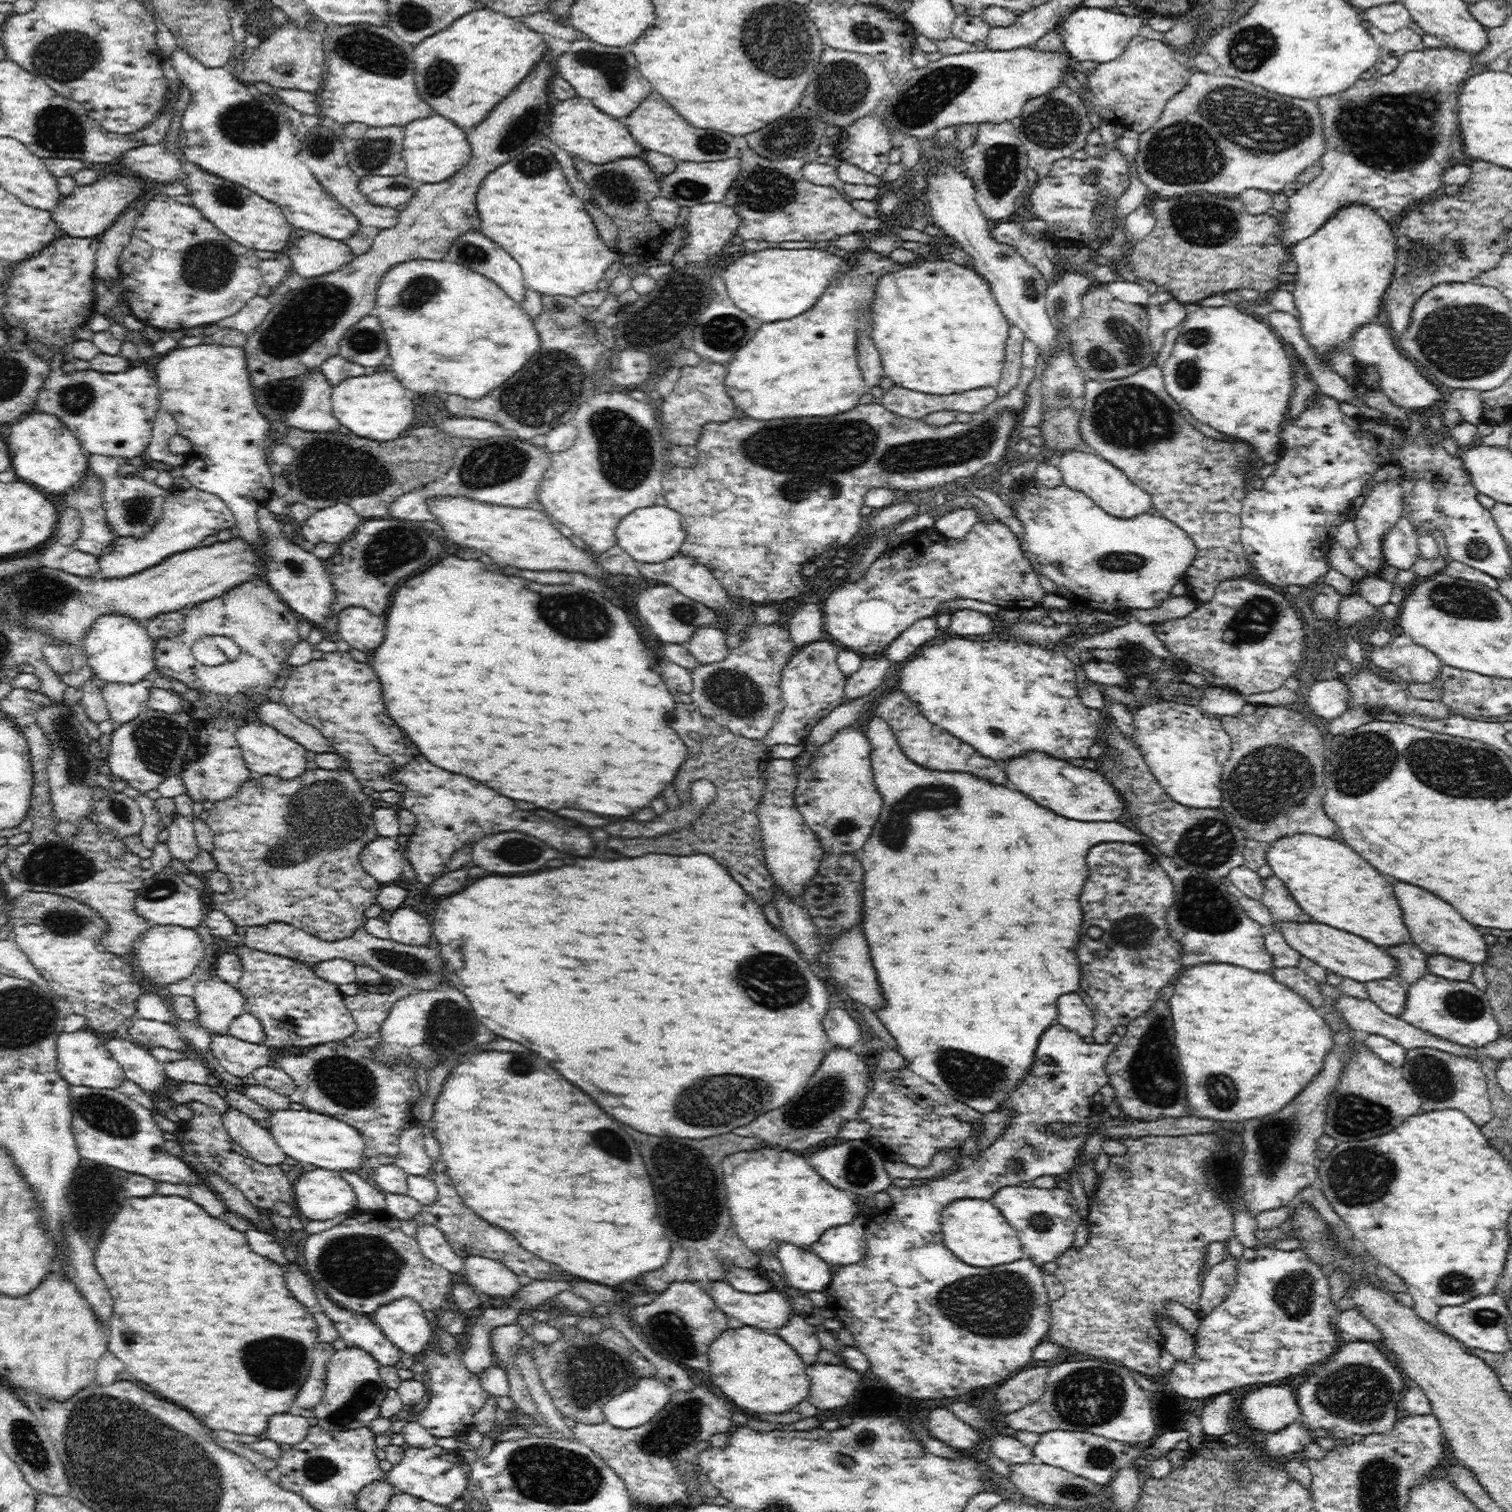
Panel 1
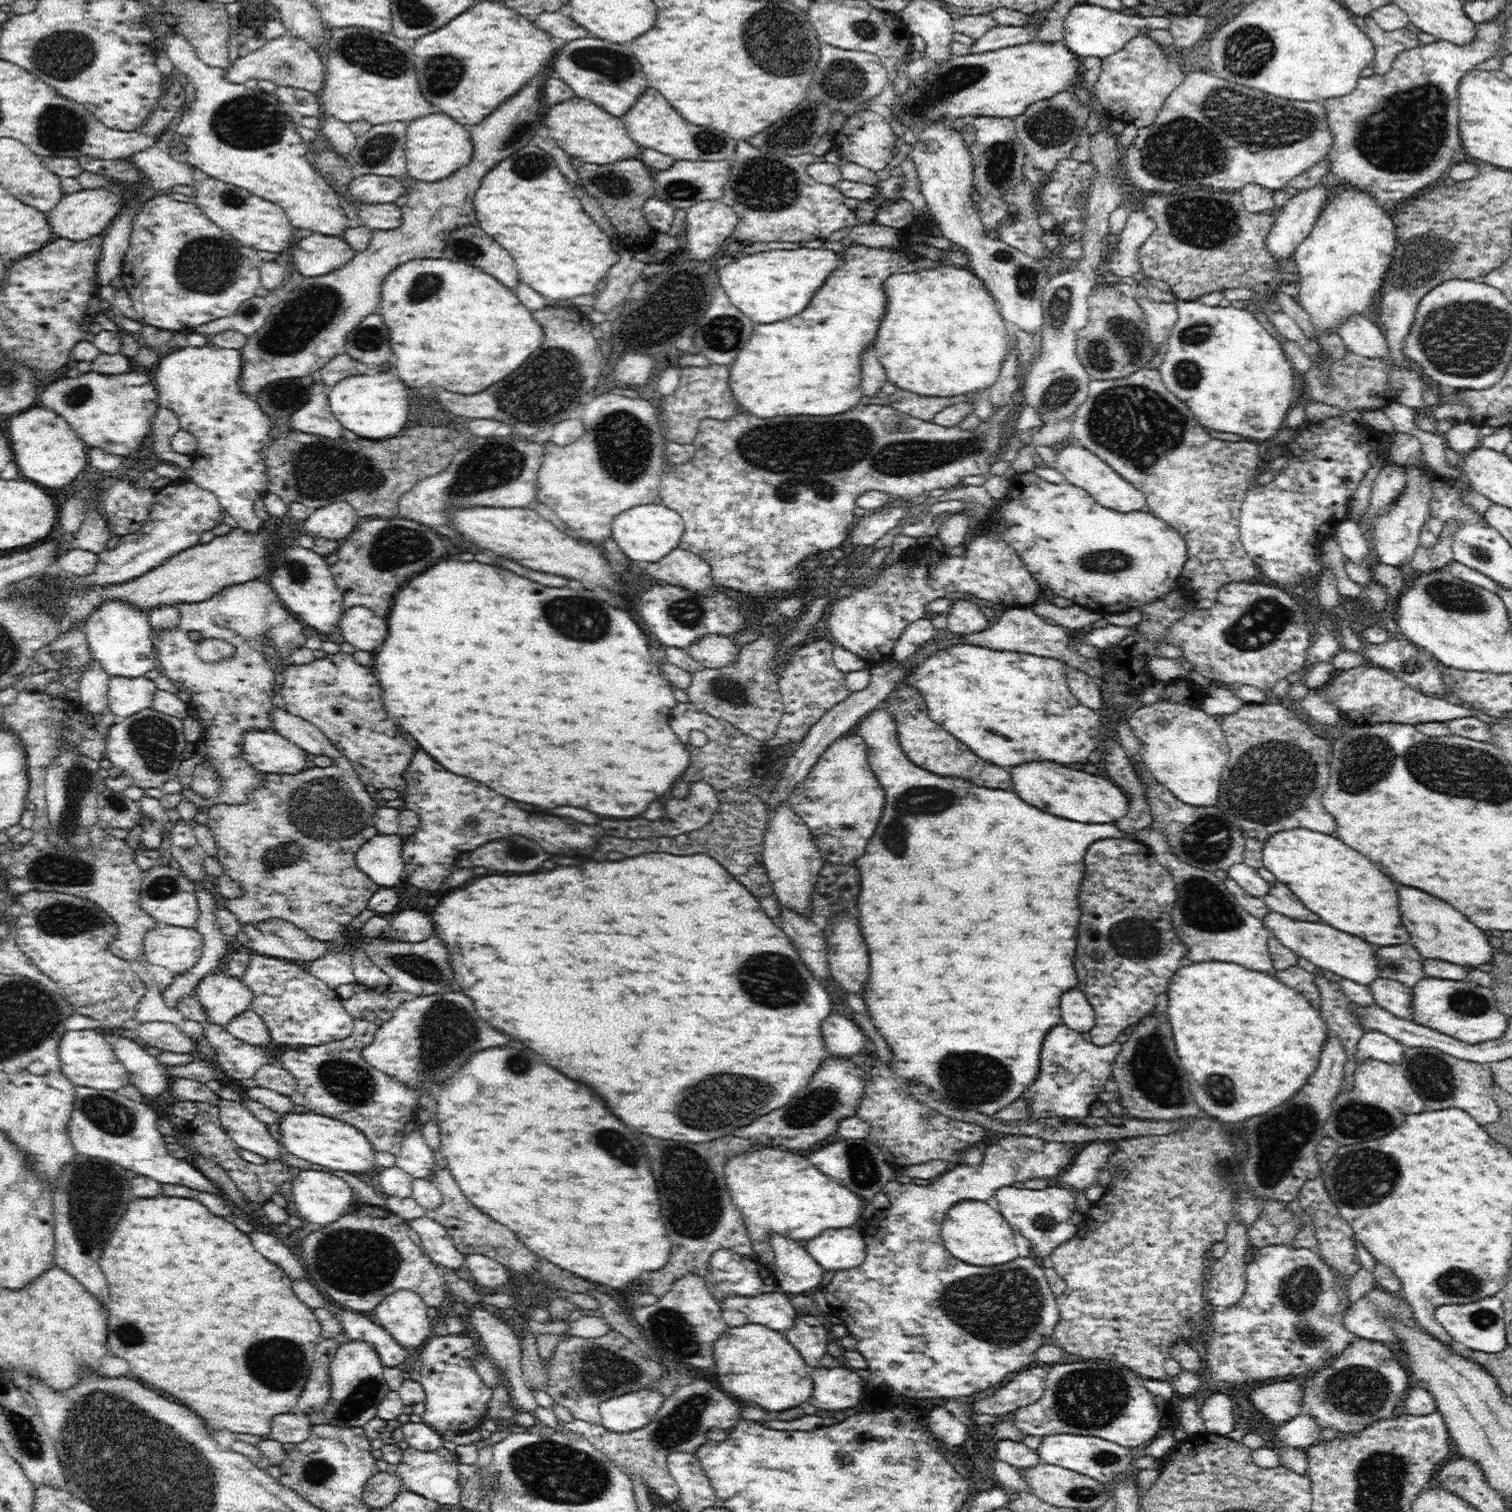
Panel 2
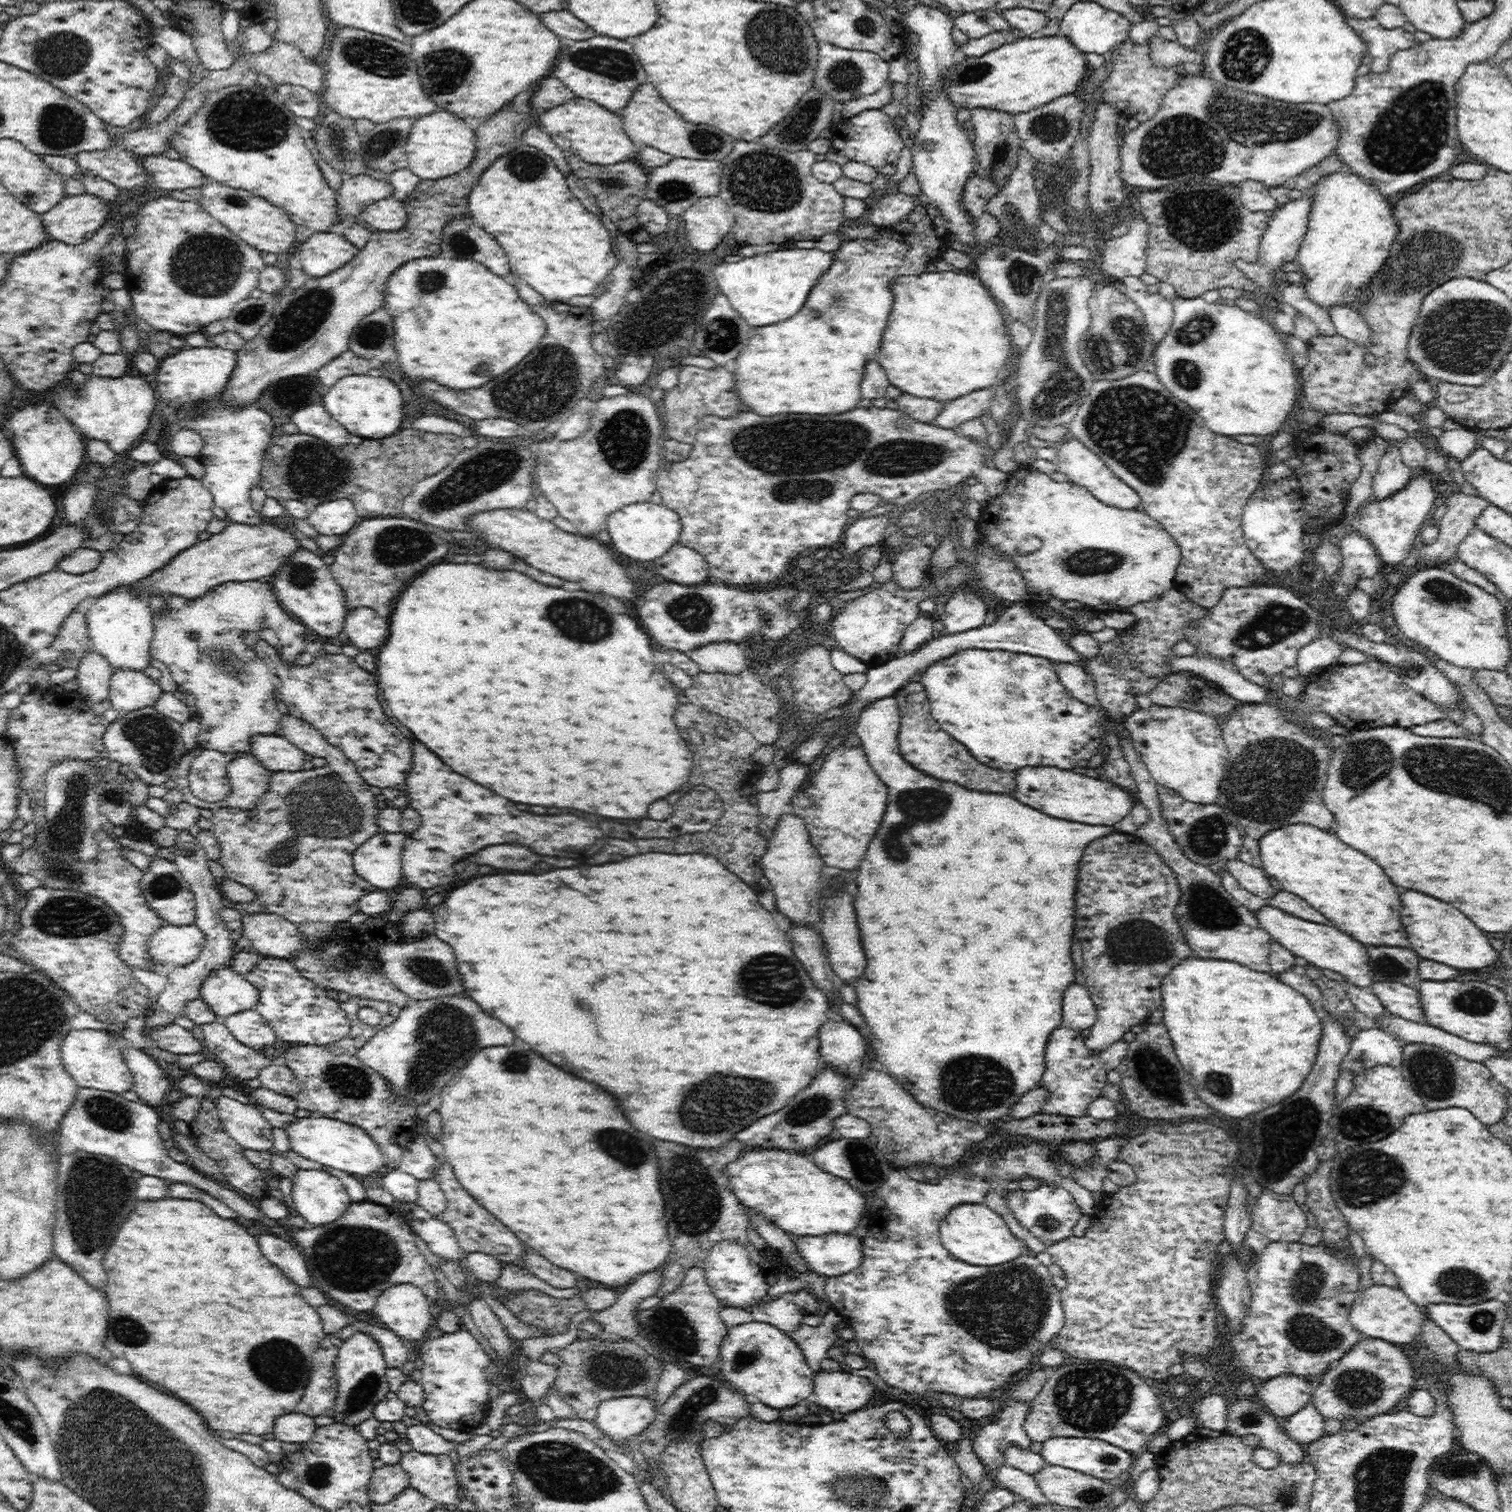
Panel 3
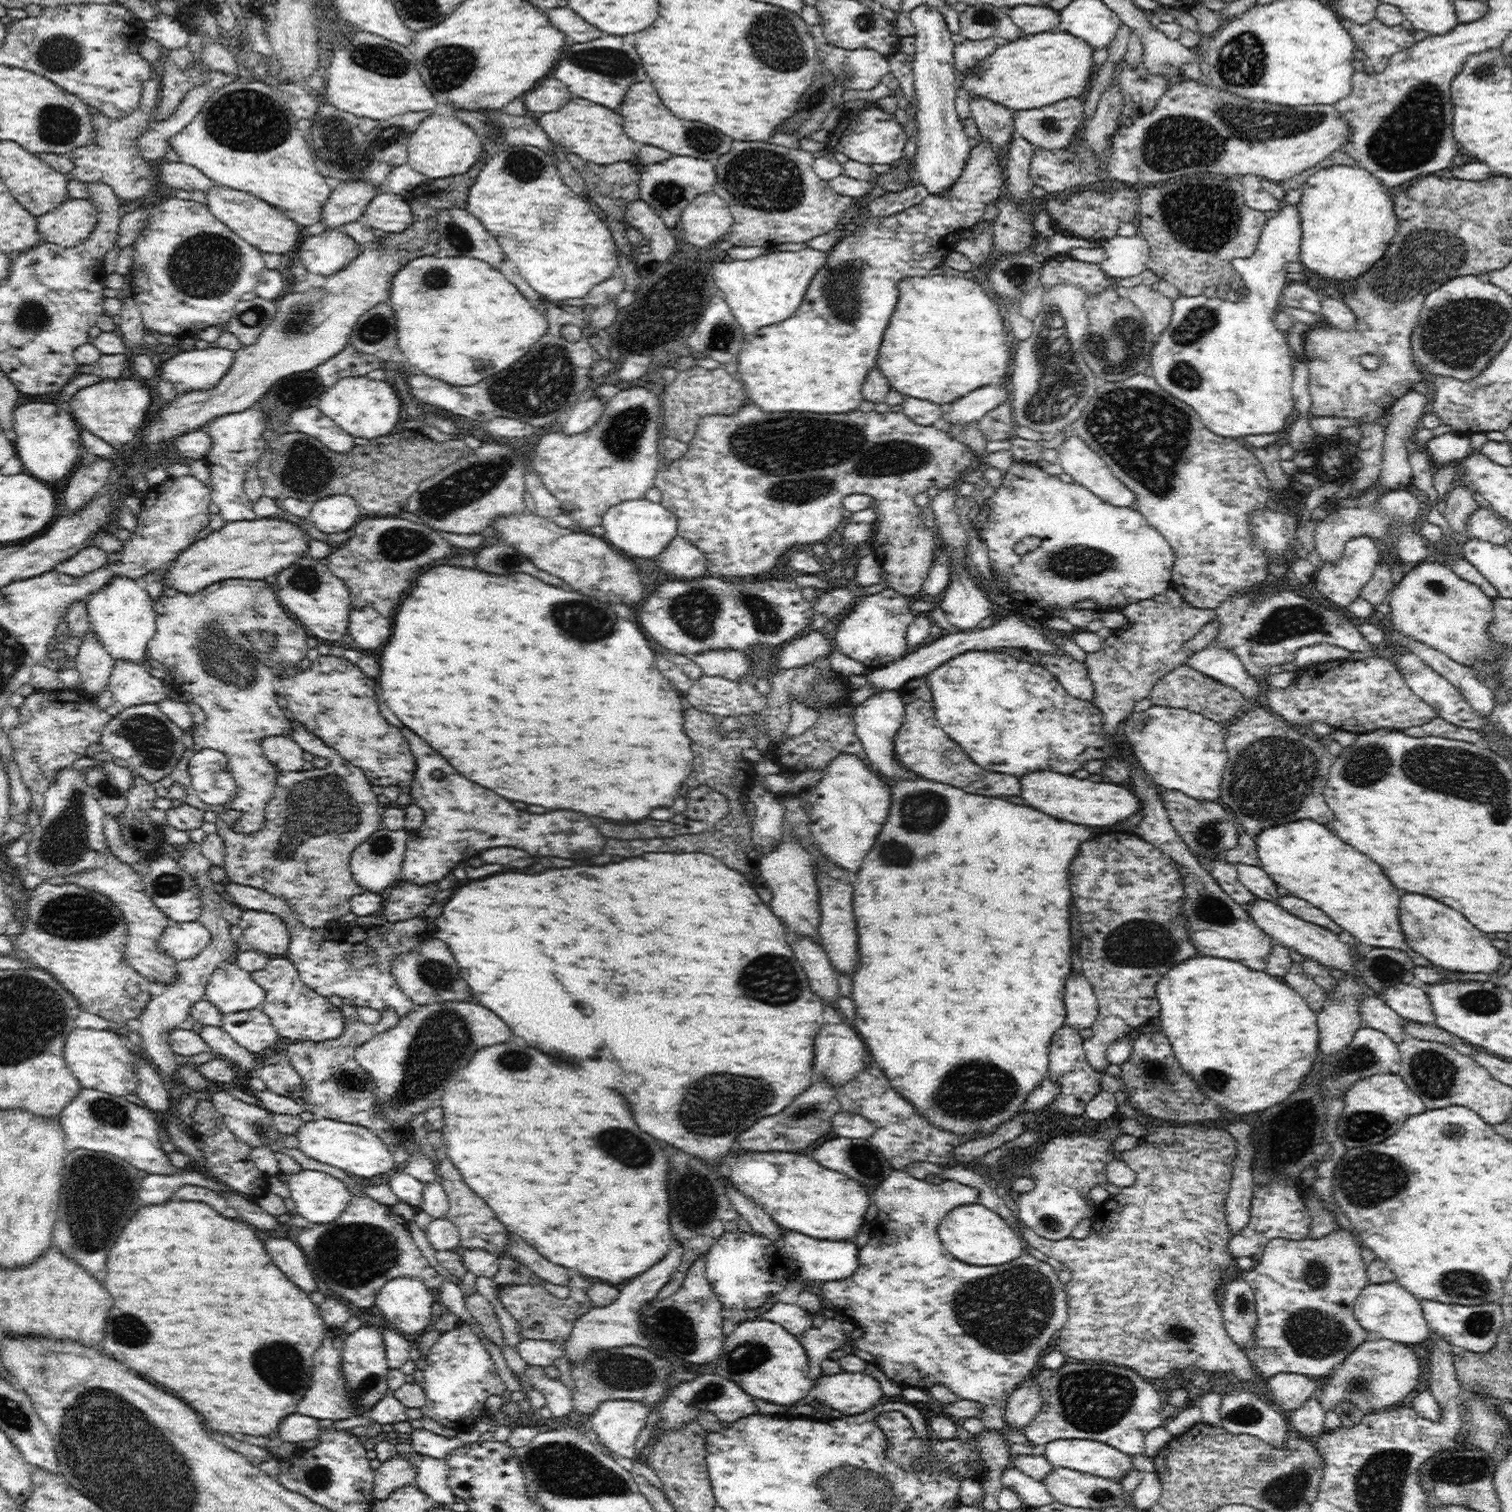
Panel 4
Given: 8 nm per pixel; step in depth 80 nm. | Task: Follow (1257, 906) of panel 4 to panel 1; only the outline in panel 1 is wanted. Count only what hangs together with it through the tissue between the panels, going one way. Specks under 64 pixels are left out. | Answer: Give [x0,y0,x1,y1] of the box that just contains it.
[1272,920,1398,983]

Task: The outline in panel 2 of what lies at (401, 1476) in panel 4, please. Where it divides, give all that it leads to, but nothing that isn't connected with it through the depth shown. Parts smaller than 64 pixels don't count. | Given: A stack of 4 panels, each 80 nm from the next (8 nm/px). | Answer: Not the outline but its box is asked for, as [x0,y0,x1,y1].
[363,1471,403,1509]

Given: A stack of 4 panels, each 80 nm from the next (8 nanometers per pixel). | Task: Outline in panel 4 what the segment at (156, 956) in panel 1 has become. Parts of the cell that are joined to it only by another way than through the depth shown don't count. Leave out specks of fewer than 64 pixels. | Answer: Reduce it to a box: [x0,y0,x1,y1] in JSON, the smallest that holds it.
[157,919,210,961]

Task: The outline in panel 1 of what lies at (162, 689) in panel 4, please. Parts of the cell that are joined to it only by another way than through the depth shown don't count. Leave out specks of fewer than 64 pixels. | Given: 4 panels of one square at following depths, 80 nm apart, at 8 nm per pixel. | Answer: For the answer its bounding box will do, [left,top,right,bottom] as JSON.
[101,679,154,725]

